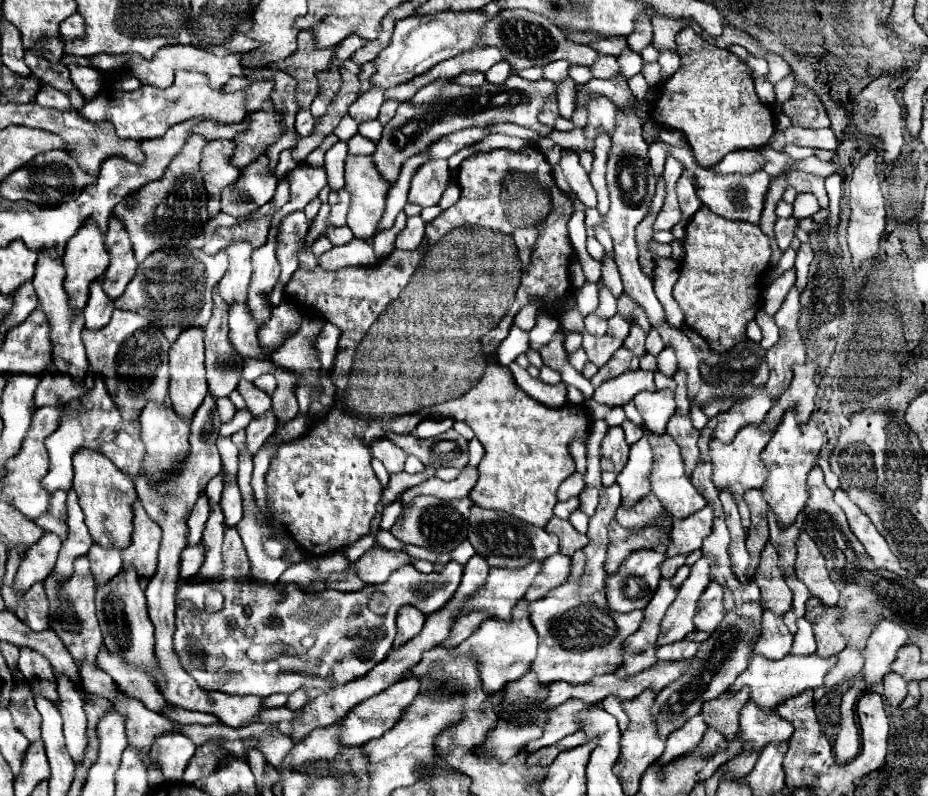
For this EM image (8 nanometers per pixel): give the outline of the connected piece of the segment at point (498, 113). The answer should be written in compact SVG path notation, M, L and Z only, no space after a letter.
M516 74L508 76L504 84L484 84L480 88L470 88L470 86L460 86L456 82L448 82L444 86L442 98L428 106L410 106L408 102L402 102L396 110L396 116L384 126L382 138L376 142L376 150L372 154L372 160L376 164L376 170L380 172L382 178L388 182L394 182L400 174L400 168L406 158L422 152L426 144L458 132L462 128L470 126L488 126L488 124L498 124L498 122L512 122L518 126L528 126L534 128L536 116L542 110L542 106L550 100L556 98L556 84L550 80L524 80Z

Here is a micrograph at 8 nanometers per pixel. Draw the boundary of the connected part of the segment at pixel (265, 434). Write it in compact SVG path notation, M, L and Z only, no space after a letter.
M272 410L262 416L262 420L252 420L246 428L246 450L254 456L258 452L258 448L272 436L276 428L276 416L272 414Z

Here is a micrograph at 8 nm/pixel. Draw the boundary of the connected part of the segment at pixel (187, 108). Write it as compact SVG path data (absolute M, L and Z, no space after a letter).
M178 70L174 84L168 88L154 88L154 86L140 86L134 92L122 92L114 90L108 92L108 96L98 94L92 100L86 100L84 106L78 110L80 116L86 120L110 120L116 126L118 136L134 138L134 140L148 140L164 136L166 130L178 122L184 122L194 116L206 116L210 120L218 122L238 122L244 120L248 114L246 110L246 92L232 92L224 94L222 90L214 90L208 84L208 78L198 72L190 70Z

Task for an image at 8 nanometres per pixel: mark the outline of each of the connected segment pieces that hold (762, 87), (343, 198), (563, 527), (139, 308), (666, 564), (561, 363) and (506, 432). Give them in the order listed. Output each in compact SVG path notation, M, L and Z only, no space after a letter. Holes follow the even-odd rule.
M756 80L754 84L756 84L756 94L758 94L758 98L760 98L764 104L772 106L772 104L774 104L774 88L772 88L772 84L766 82L766 80Z
M342 188L338 192L340 200L336 206L332 206L330 210L330 216L328 216L328 222L330 226L344 226L346 224L346 214L348 214L348 206L350 206L350 194L346 188Z
M552 518L550 524L546 524L544 528L546 528L546 532L552 532L560 538L560 550L562 550L564 556L572 556L574 550L580 550L588 544L588 536L578 534L568 520Z
M158 250L150 254L136 270L136 276L126 286L124 294L118 300L112 300L102 290L102 282L96 280L90 284L90 298L84 306L84 318L86 326L92 330L98 330L110 322L110 314L116 308L126 308L132 312L138 312L158 324L162 332L166 332L166 338L174 342L182 330L200 326L204 328L212 314L212 288L220 282L228 268L228 256L224 250L220 250L214 256L204 254L202 250L184 250L184 252L168 252ZM192 298L194 298L194 314L192 314Z
M678 554L678 556L674 556L674 558L666 558L666 560L662 562L662 566L660 566L662 576L664 576L664 578L672 578L672 576L676 574L676 570L684 564L684 560L686 560L686 556L682 556L682 554Z
M556 334L556 338L552 338L550 344L546 344L542 350L540 350L540 356L542 356L542 362L544 366L556 370L560 376L562 376L562 382L564 384L570 384L570 386L576 386L580 392L582 392L585 401L592 398L595 391L590 380L586 380L582 374L578 374L572 364L568 362L568 354L564 350L564 340L562 336Z
M488 360L484 376L466 394L432 406L430 414L466 422L486 450L478 464L478 482L468 498L476 506L508 512L534 526L544 526L554 516L556 490L574 472L568 442L574 436L586 440L590 428L590 416L584 406L548 408L528 398L516 386L508 368L496 364L496 360Z

